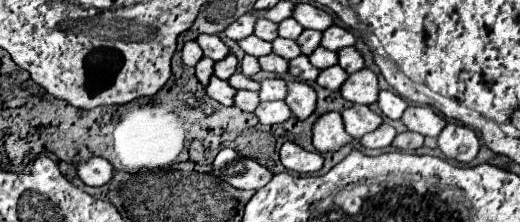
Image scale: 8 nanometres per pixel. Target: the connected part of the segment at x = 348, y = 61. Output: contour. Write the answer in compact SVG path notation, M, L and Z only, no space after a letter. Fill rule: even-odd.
M340 48L336 54L338 54L338 64L340 64L348 74L352 74L354 70L364 68L364 60L362 60L362 56L360 56L354 48Z

